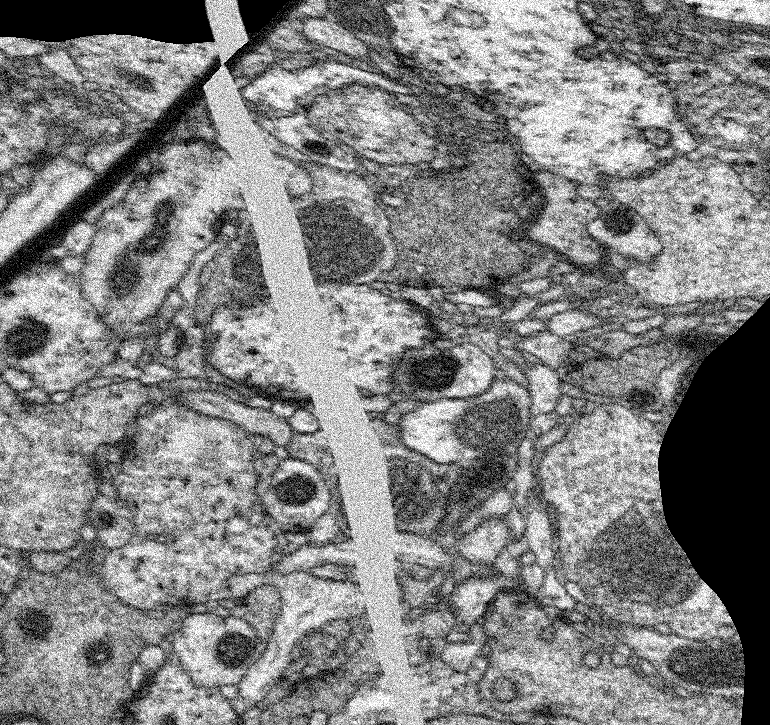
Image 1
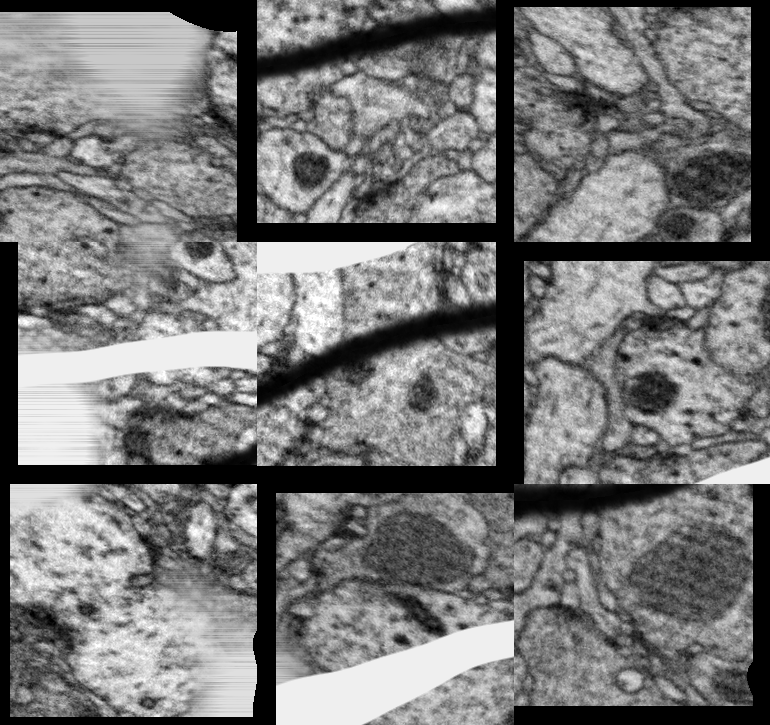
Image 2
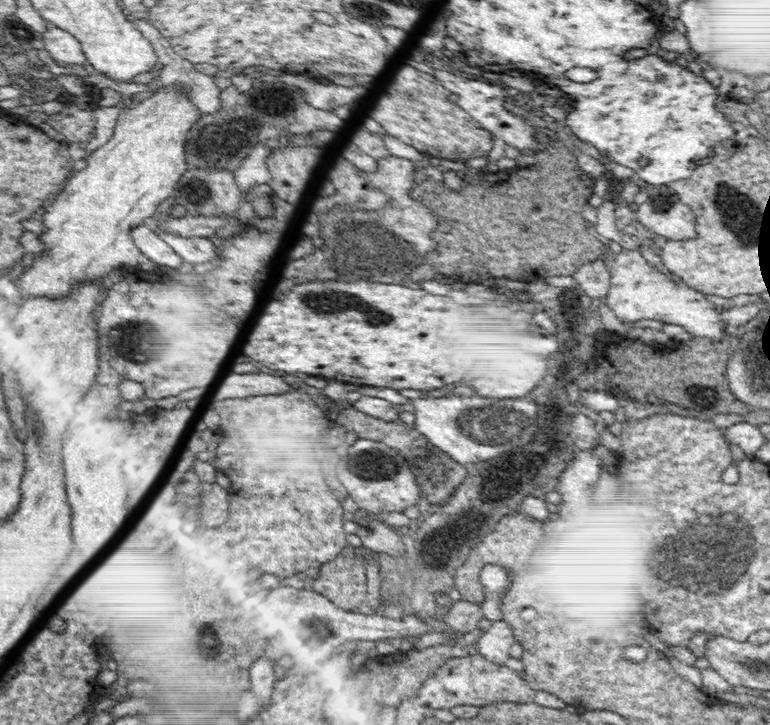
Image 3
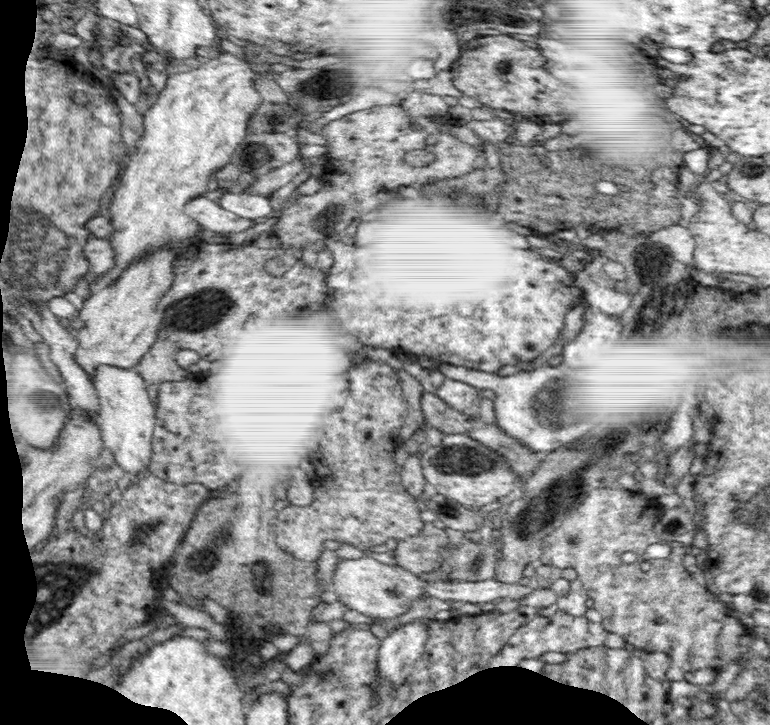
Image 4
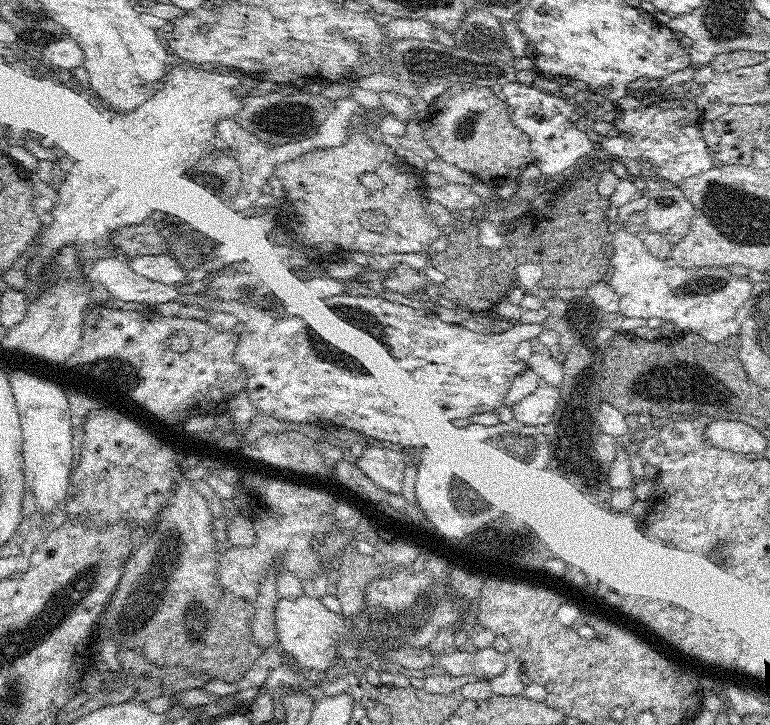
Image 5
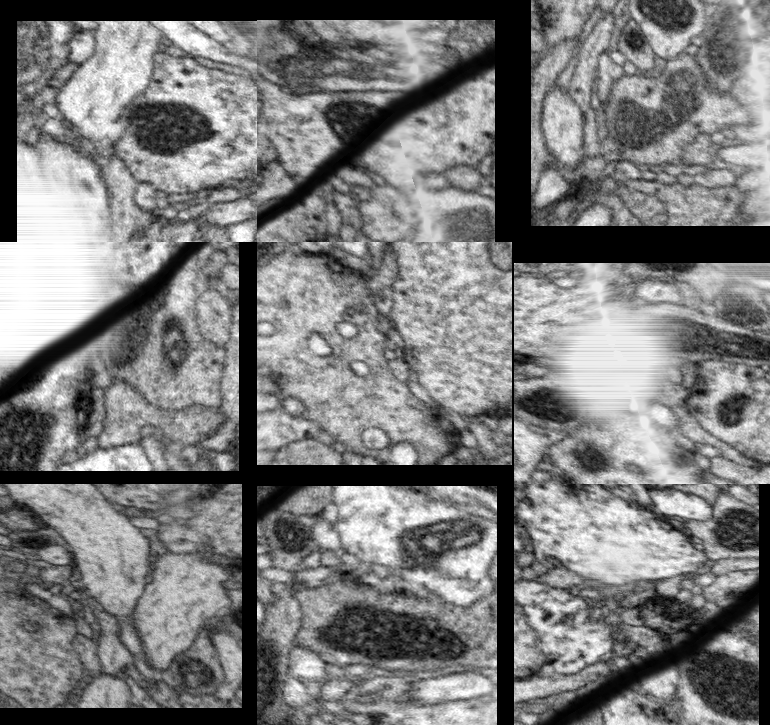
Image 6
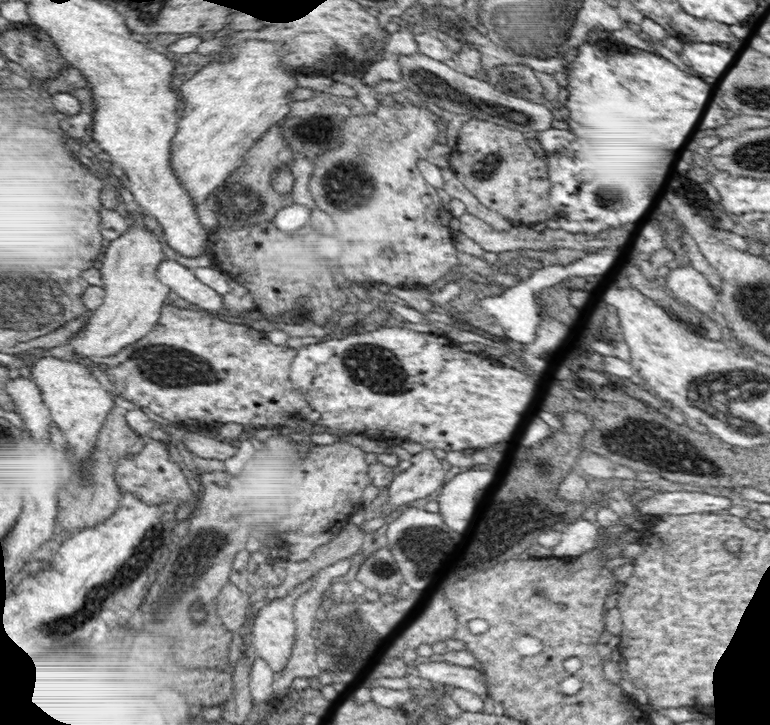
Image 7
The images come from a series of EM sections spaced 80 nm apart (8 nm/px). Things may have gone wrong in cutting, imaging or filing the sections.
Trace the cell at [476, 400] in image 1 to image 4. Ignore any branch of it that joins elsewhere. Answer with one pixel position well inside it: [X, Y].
[547, 410]

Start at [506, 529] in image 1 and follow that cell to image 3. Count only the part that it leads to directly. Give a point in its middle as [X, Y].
[581, 662]

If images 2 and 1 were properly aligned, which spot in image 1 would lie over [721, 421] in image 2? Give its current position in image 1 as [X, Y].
[95, 366]

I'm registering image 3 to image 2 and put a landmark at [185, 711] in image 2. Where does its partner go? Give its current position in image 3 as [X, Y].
[687, 172]

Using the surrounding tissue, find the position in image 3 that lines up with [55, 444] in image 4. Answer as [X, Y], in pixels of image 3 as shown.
[16, 532]

